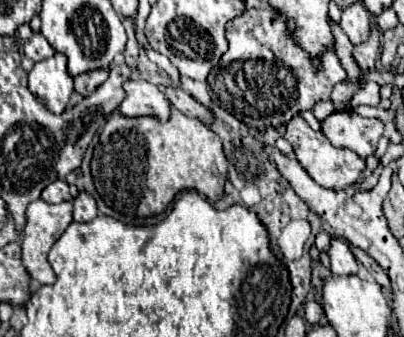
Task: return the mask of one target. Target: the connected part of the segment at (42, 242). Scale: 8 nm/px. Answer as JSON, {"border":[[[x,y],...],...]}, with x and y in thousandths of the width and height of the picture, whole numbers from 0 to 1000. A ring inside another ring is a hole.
{"border":[[[104,591],[84,596],[69,608],[64,620],[64,674],[59,674],[59,691],[54,691],[54,780],[59,792],[69,798],[74,822],[89,828],[94,840],[134,840],[139,834],[139,810],[134,798],[124,792],[119,780],[119,745],[124,733],[134,727],[134,715],[163,685],[163,674],[178,662],[178,602],[173,596],[158,596],[158,602],[144,602],[144,608],[124,608]]]}

